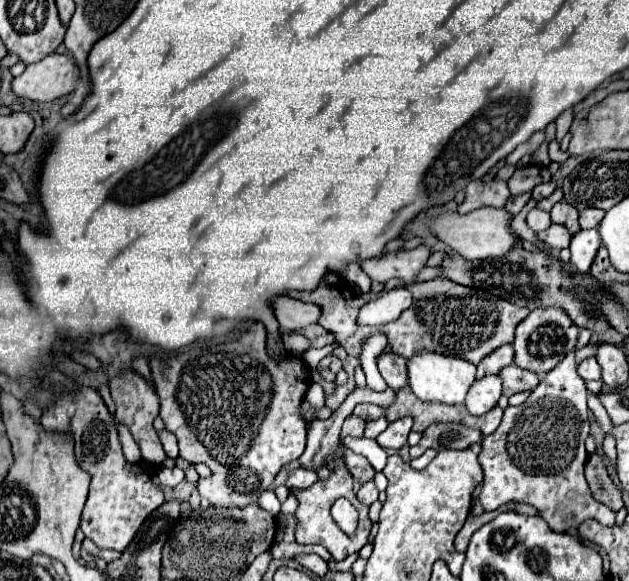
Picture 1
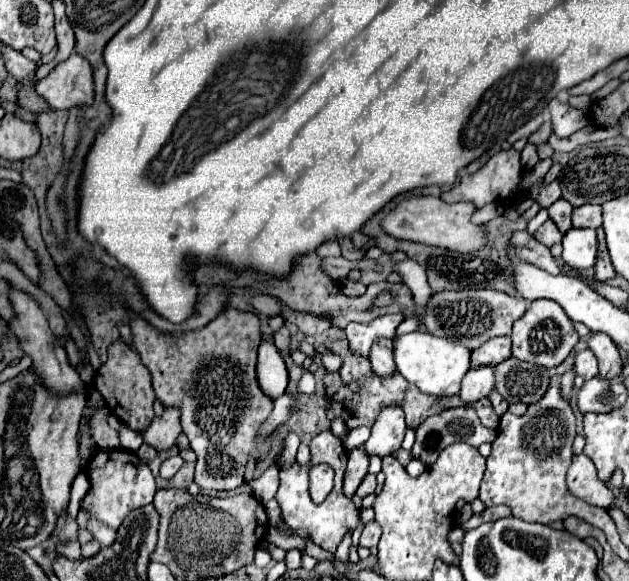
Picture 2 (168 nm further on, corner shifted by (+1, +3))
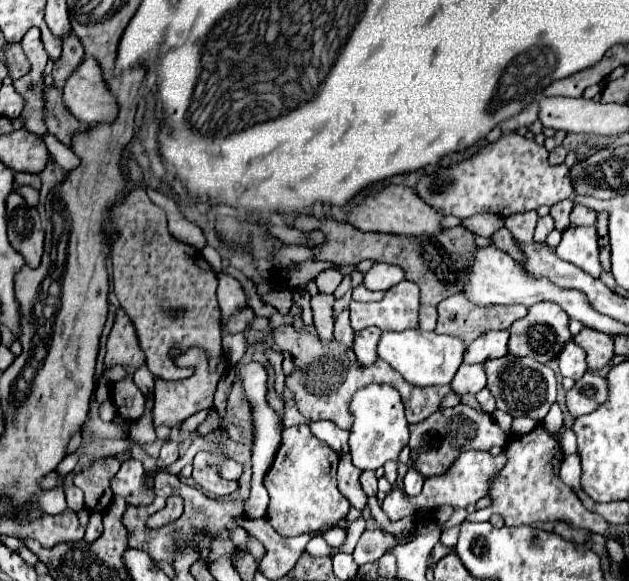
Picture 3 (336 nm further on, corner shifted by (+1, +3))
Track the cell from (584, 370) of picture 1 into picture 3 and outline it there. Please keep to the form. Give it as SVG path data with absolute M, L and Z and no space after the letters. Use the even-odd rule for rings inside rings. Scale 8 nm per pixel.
M569 342L563 352L559 354L559 370L563 376L569 376L573 380L583 378L583 374L589 370L585 360L585 350L579 348L575 342Z

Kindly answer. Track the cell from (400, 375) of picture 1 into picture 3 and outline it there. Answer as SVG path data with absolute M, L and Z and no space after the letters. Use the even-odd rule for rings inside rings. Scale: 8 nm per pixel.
M365 328L361 332L355 332L355 356L363 366L371 366L375 364L375 360L379 358L377 354L377 344L381 338L381 330L379 328Z

